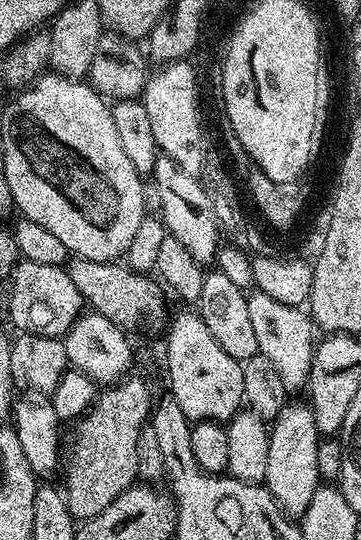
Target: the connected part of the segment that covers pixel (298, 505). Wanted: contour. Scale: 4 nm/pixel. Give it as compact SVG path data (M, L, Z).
M289 401L280 414L271 423L268 439L270 440L270 457L266 463L266 476L263 485L274 495L276 502L283 508L289 518L299 519L310 508L314 492L322 484L318 472L318 444L322 436L314 424L314 412L311 405Z

